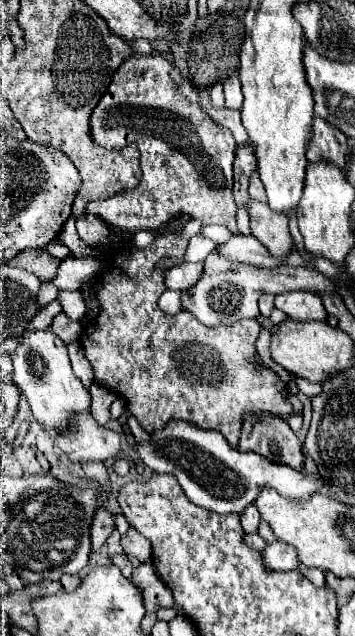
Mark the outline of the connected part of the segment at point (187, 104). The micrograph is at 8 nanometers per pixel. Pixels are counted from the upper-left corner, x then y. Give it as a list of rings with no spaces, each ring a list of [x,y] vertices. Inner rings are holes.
[[[160,54],[152,56],[130,56],[112,76],[112,82],[106,94],[92,110],[90,118],[90,136],[94,144],[104,148],[122,148],[136,144],[140,152],[140,170],[142,178],[136,188],[116,192],[102,200],[92,200],[86,204],[86,212],[102,218],[106,224],[120,230],[158,230],[170,220],[176,220],[182,214],[198,218],[204,224],[222,224],[234,234],[240,234],[236,228],[236,204],[232,196],[232,162],[236,142],[228,128],[216,124],[198,104],[196,88],[186,80],[176,66],[164,60]]]

